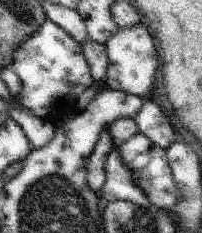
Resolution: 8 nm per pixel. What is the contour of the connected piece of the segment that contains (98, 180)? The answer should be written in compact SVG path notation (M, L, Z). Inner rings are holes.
M110 127L100 133L97 145L86 161L85 167L88 171L88 186L94 192L99 193L106 182L105 164L109 153L114 148L109 133Z

